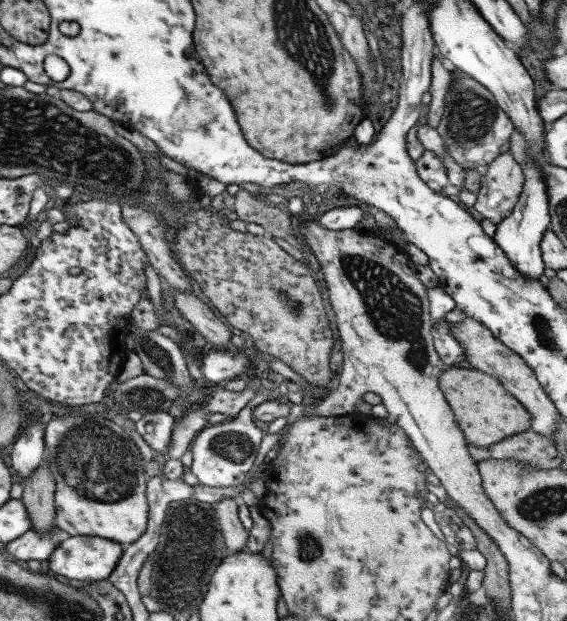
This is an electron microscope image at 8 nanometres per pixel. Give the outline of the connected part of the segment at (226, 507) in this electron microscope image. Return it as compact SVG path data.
M234 498L224 499L214 505L214 511L220 522L223 538L225 539L227 548L231 553L238 551L249 551L248 535L249 530L242 526L239 518L238 503Z

